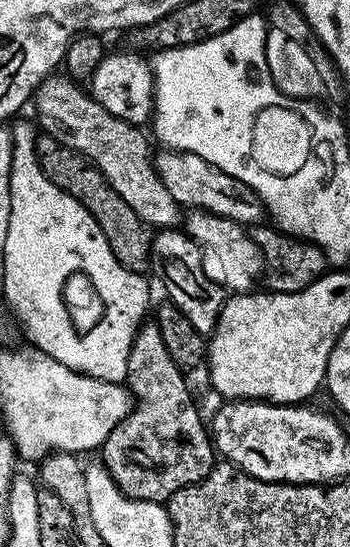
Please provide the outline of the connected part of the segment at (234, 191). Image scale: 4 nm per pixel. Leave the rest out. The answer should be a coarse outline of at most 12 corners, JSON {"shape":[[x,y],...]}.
{"shape":[[164,148],[155,170],[188,210],[264,220],[264,200],[201,155]]}

